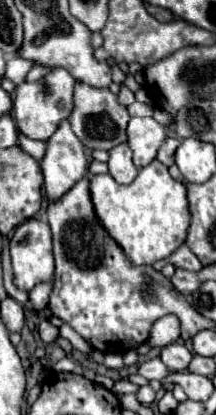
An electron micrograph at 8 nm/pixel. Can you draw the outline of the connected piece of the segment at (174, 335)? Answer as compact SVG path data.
M175 315L161 317L153 327L151 327L151 337L145 341L149 347L167 347L179 339L179 319Z

